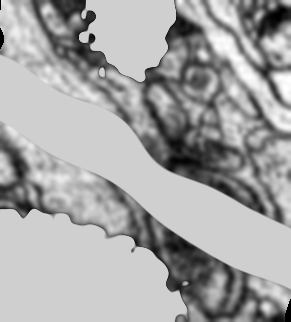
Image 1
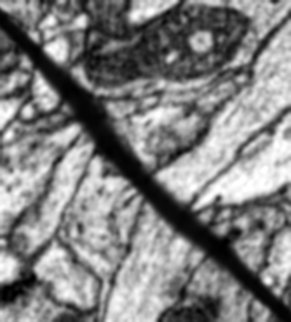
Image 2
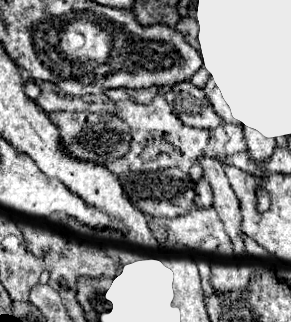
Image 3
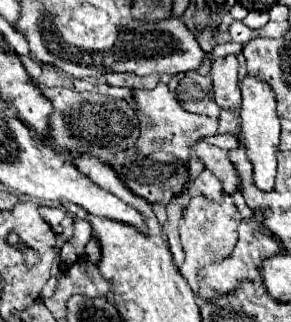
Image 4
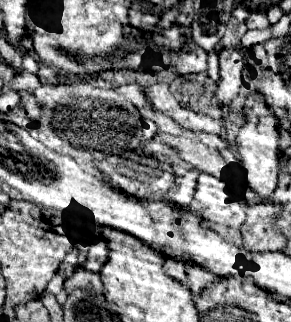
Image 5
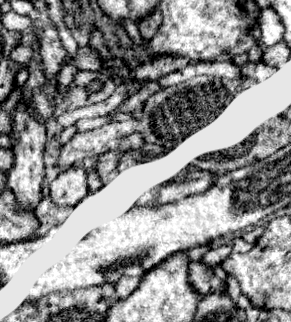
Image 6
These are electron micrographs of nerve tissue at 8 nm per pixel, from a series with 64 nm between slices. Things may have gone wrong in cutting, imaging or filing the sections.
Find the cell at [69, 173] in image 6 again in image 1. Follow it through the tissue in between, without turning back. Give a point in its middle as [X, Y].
[210, 132]

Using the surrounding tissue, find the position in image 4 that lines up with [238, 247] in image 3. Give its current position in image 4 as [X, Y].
[242, 223]

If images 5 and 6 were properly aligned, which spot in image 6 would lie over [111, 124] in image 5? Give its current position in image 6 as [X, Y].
[175, 118]

